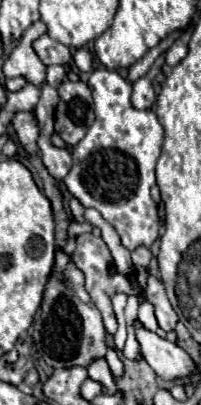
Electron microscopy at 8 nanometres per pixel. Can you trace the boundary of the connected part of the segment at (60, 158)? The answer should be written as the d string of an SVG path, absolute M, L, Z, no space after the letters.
M43 120L41 126L41 134L39 134L39 158L43 160L47 172L55 178L55 180L63 180L65 174L71 168L71 154L69 150L57 148L49 142L49 134L53 132L53 120Z

